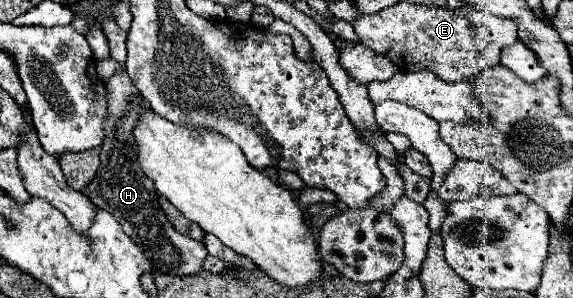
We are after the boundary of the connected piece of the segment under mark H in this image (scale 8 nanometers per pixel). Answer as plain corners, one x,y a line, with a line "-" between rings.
140,100
132,106
132,110
120,120
120,128
114,138
106,138
102,142
100,152
100,170
96,178
88,184
88,198
92,204
96,204
102,210
108,210
116,216
116,220
122,224
124,232
136,242
146,258
152,262
152,266
160,272
174,274
174,276
190,276
202,270
202,262
208,256
208,250
202,242
192,240
180,232
174,230
174,226
168,222
166,214
158,206
156,190
152,186
152,180
146,178
136,162
136,142
132,138
132,126
136,124
136,118
140,114

